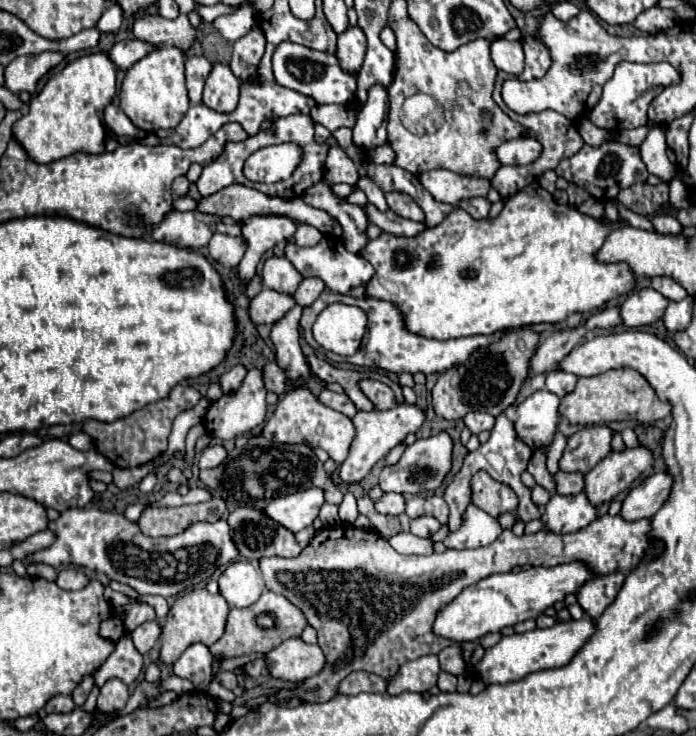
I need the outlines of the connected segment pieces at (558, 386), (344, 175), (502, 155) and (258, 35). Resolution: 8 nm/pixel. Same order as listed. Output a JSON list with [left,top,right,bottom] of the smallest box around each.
[[547,370,577,398],[325,146,359,186],[497,138,543,164],[231,26,265,80]]

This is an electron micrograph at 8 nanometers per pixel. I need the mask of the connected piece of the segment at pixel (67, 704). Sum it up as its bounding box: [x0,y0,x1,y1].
[45,696,75,714]

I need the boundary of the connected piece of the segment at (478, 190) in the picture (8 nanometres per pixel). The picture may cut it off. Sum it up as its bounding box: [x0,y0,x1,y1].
[419,170,491,204]

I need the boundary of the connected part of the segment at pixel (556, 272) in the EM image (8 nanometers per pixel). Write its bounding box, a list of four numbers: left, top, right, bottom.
[363,182,635,340]

